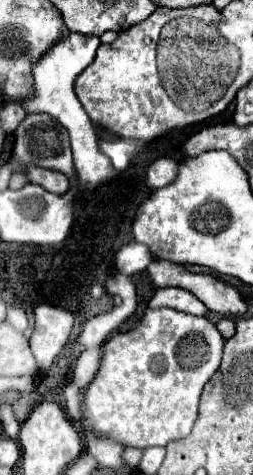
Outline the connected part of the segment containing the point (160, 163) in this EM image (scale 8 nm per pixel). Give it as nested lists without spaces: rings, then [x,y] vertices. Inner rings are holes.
[[[157,158],[147,168],[145,184],[151,190],[157,190],[167,186],[175,176],[177,176],[177,162],[173,158]]]

